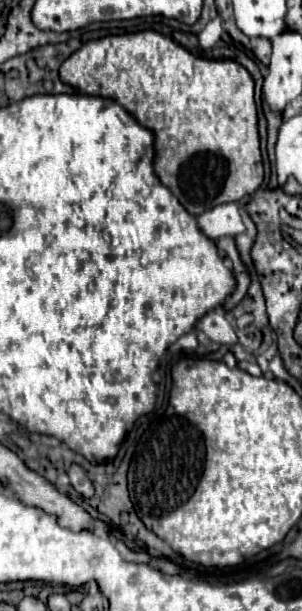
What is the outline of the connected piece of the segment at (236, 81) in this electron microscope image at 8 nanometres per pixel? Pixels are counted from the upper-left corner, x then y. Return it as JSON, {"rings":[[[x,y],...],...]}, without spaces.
{"rings":[[[144,30],[144,32],[136,32],[136,34],[124,34],[124,36],[106,36],[100,40],[92,40],[86,42],[80,50],[76,50],[68,60],[64,60],[64,64],[60,66],[60,80],[64,84],[74,86],[78,92],[82,94],[90,94],[90,96],[100,96],[100,98],[112,98],[116,100],[120,106],[124,106],[142,126],[150,128],[156,136],[156,160],[154,160],[154,170],[158,174],[158,178],[162,180],[164,186],[168,186],[172,190],[172,194],[180,200],[180,204],[192,214],[192,216],[200,216],[204,210],[212,210],[218,204],[226,204],[226,202],[240,202],[244,196],[256,192],[264,180],[264,166],[262,166],[262,154],[260,154],[260,134],[258,134],[258,110],[256,110],[256,102],[254,102],[254,80],[248,74],[248,70],[234,62],[234,60],[206,60],[206,58],[198,58],[194,54],[190,54],[186,48],[182,48],[180,44],[176,44],[172,38],[152,32],[152,30]]]}

